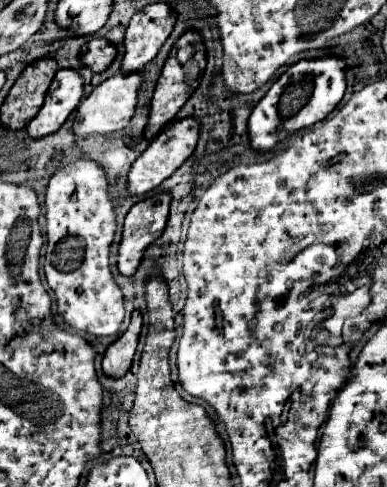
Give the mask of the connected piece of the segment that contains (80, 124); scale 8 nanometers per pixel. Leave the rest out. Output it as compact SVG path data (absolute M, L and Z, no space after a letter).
M120 71L116 75L112 75L110 79L106 79L104 83L100 83L86 99L80 101L76 115L74 115L74 123L72 123L74 135L88 137L88 135L108 135L114 131L122 131L128 125L130 117L134 115L136 93L138 93L140 83L142 83L140 73L122 75Z

